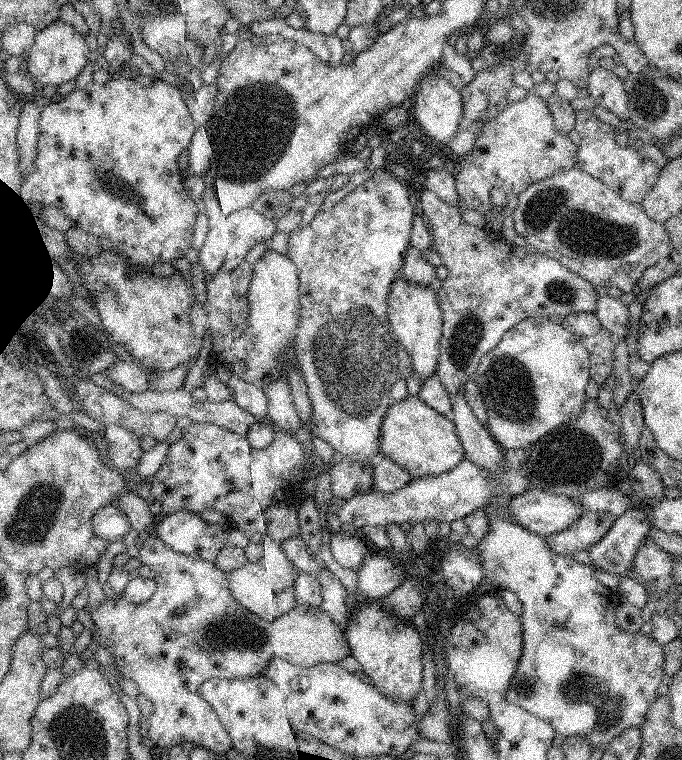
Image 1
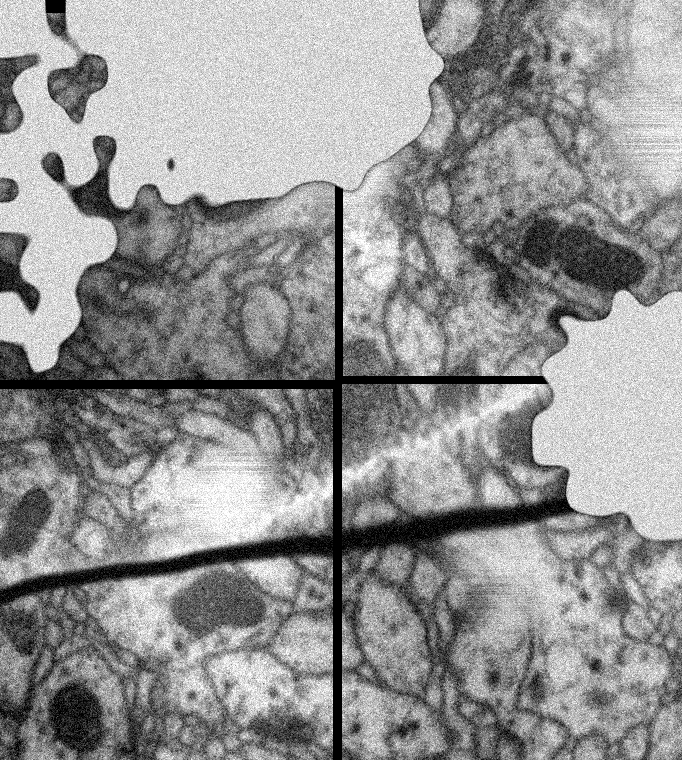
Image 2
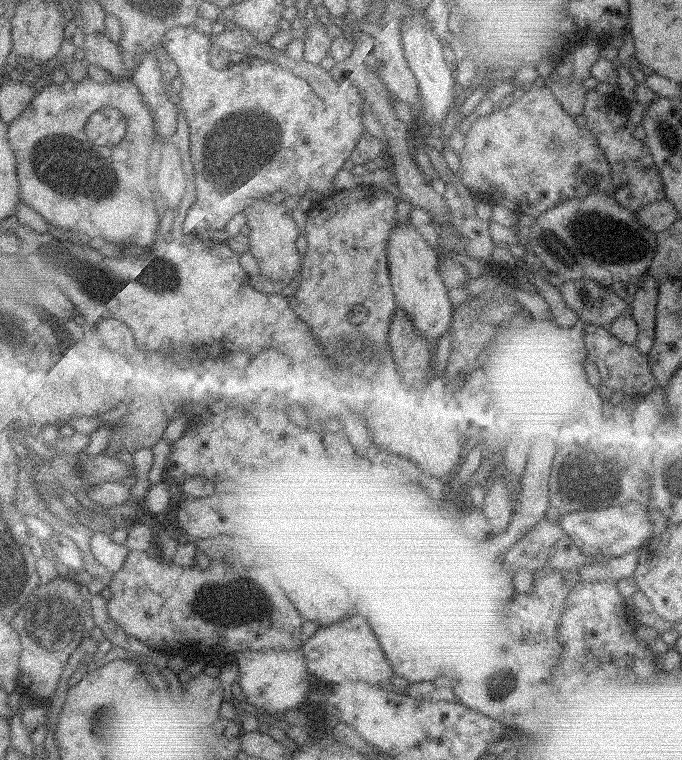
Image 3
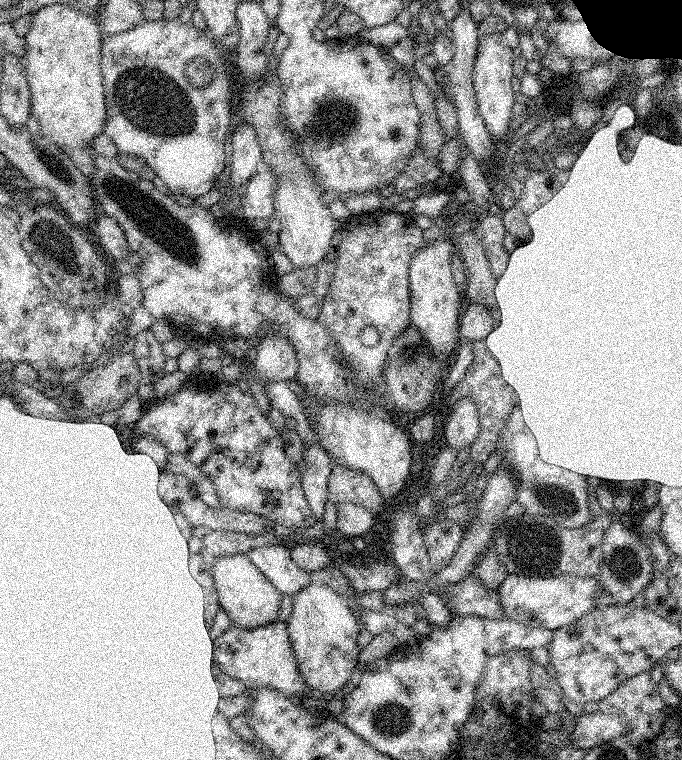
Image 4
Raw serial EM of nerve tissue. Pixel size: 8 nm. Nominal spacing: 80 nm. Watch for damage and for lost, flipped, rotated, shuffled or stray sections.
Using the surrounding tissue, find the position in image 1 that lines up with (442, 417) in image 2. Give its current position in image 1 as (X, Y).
(441, 366)

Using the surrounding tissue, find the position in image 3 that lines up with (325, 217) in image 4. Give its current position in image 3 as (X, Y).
(288, 211)

